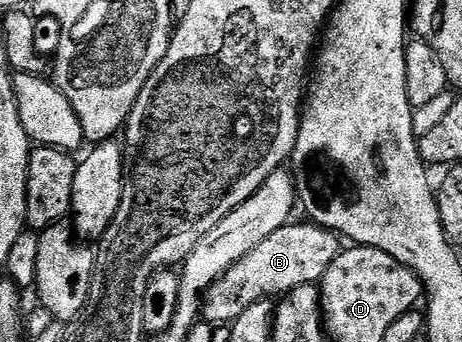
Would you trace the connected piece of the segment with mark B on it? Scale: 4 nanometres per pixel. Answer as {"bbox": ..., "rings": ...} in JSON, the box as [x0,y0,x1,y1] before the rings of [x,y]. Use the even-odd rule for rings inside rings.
{"bbox":[201,222,343,326],"rings":[[[312,222],[304,223],[283,225],[275,230],[275,234],[271,234],[271,238],[259,242],[251,254],[239,258],[235,266],[227,269],[225,275],[220,276],[201,297],[204,323],[229,326],[235,318],[239,318],[239,314],[243,314],[243,310],[247,310],[247,306],[255,306],[255,302],[284,297],[285,293],[299,286],[320,285],[331,262],[335,262],[335,258],[343,251],[343,244],[337,233],[328,228]]]}

